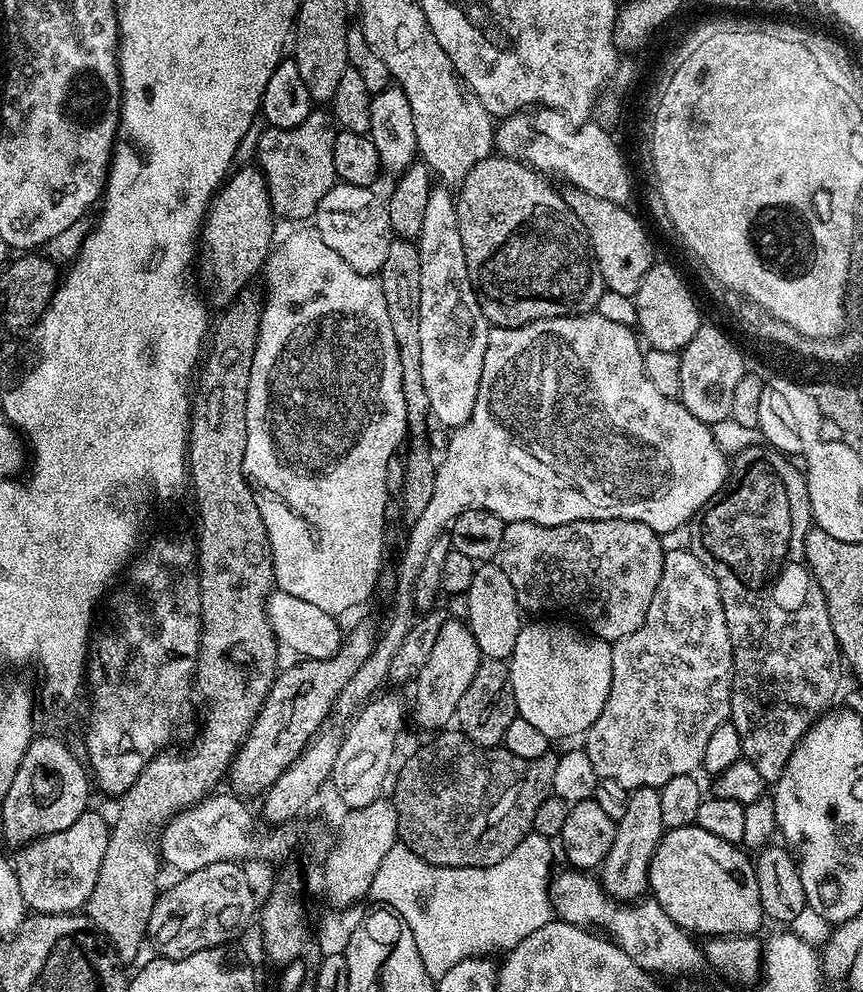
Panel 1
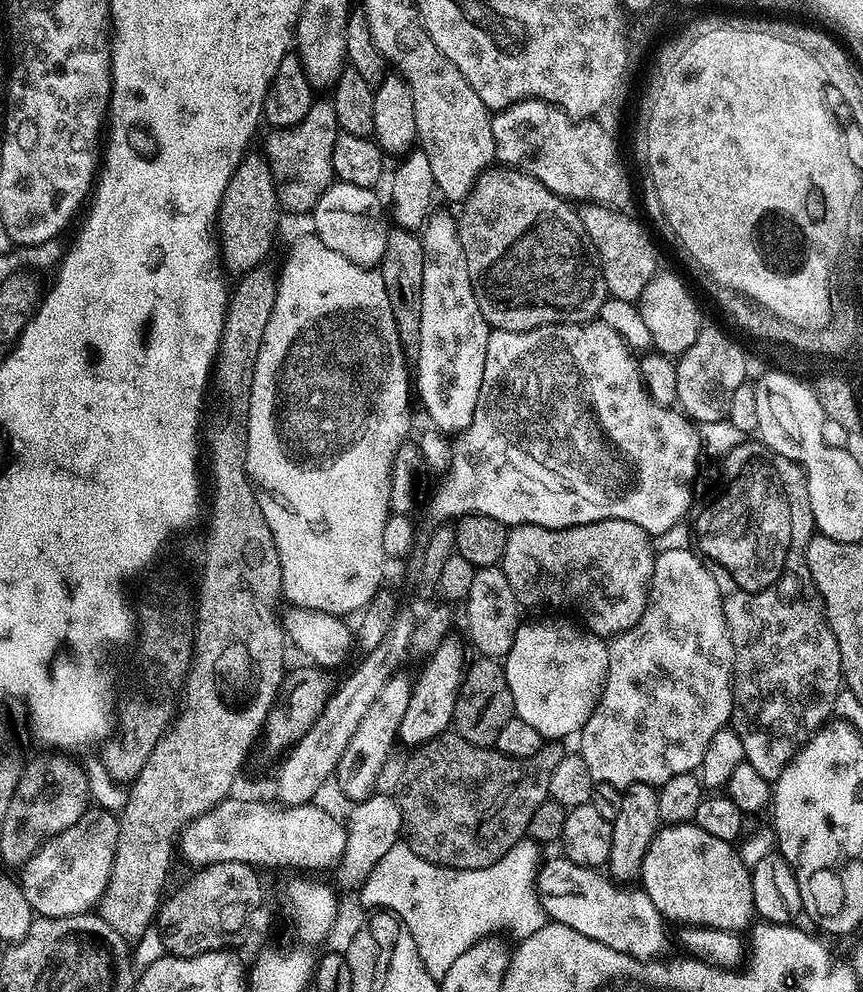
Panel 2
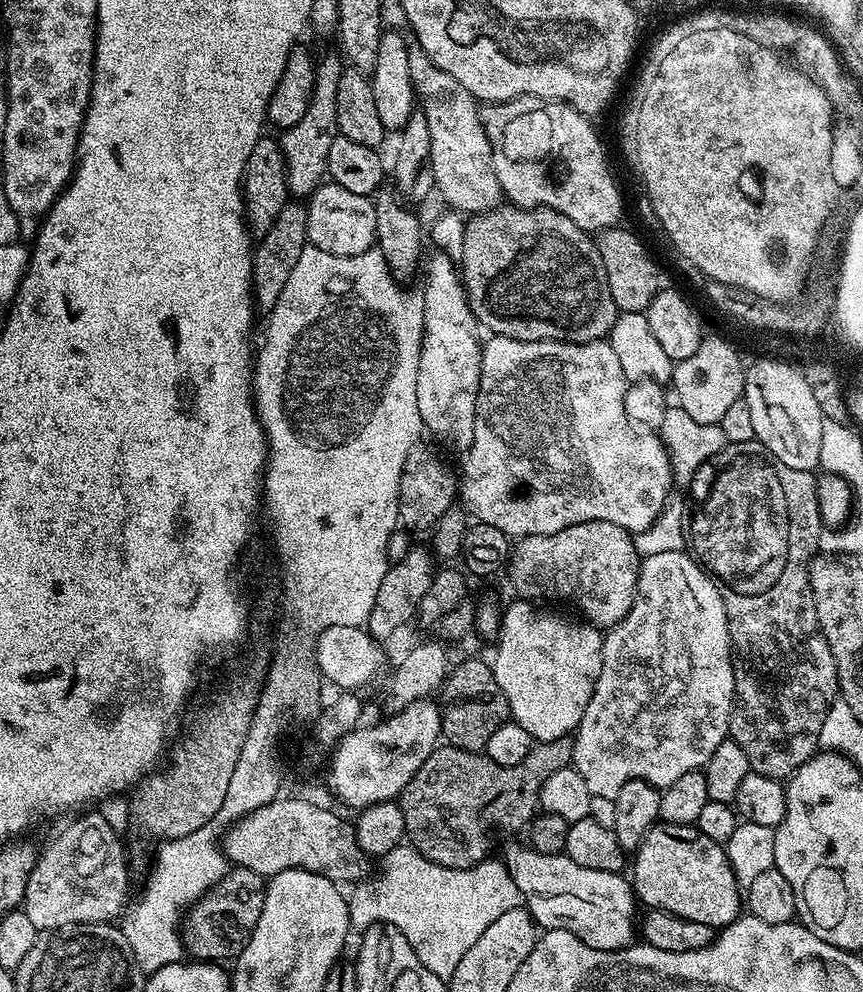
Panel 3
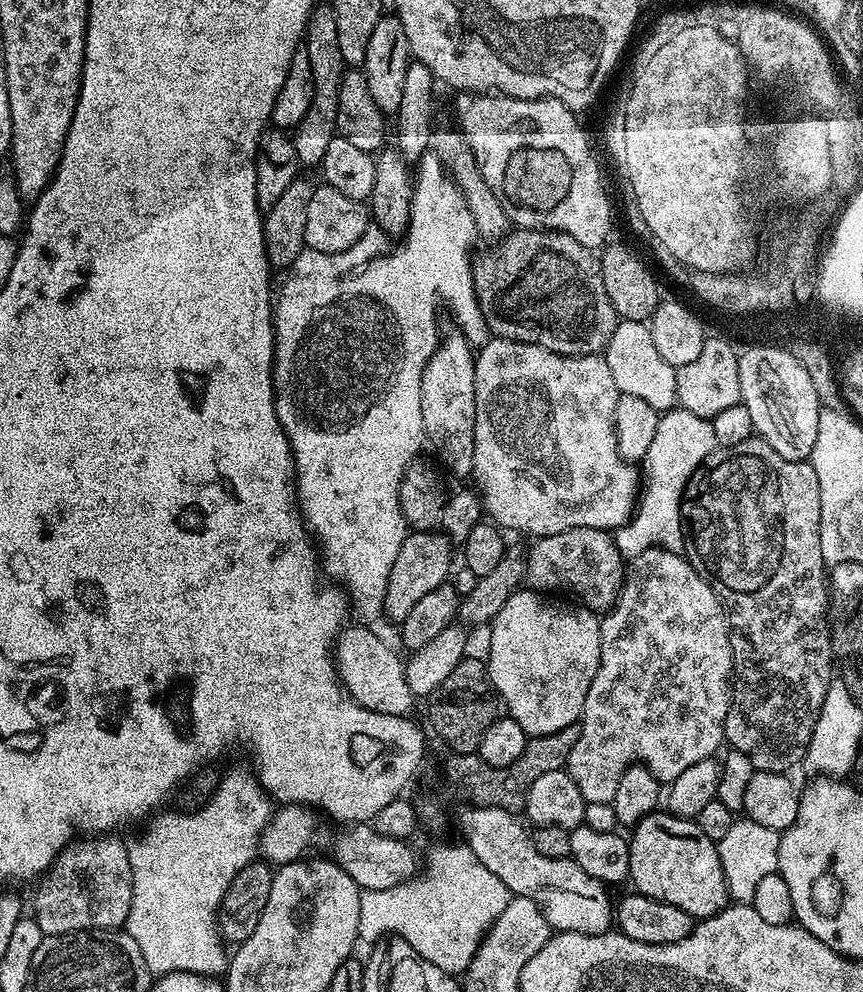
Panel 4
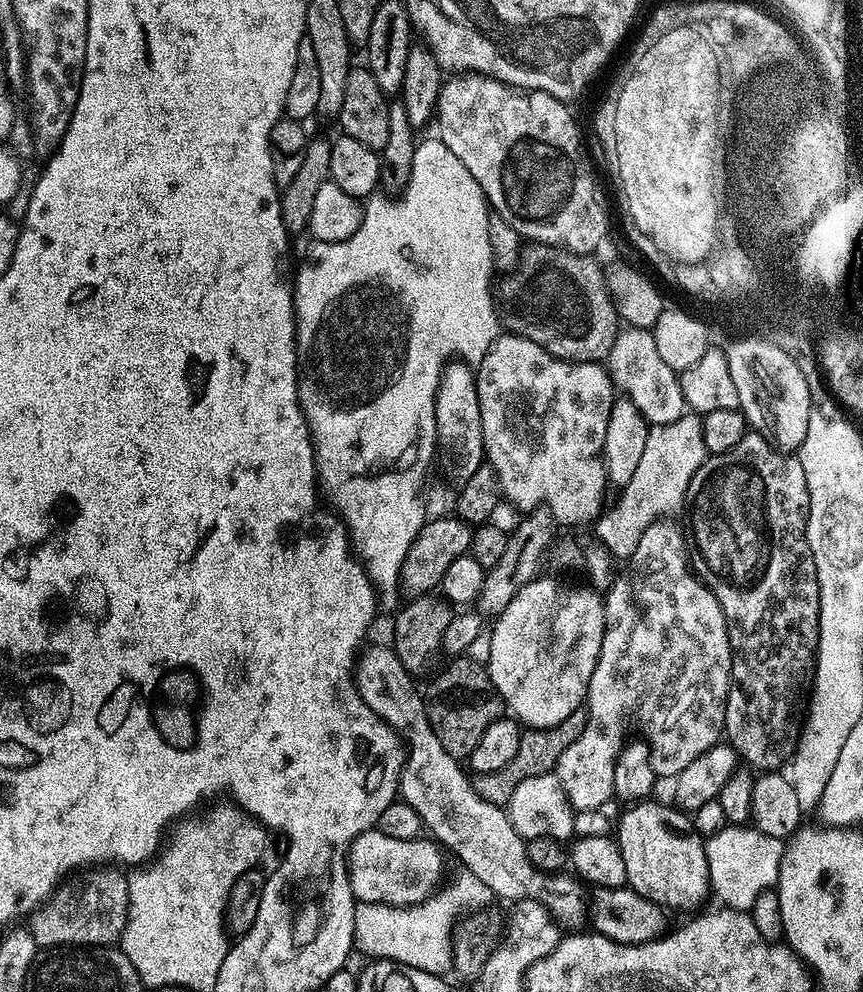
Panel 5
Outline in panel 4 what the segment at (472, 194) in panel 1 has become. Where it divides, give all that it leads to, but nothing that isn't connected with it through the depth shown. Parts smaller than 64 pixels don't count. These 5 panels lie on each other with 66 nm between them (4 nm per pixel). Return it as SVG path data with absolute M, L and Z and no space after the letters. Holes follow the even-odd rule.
M517 227L492 246L481 260L479 257L473 267L477 302L487 331L493 337L538 344L551 352L568 356L600 354L607 349L618 317L610 302L610 294L606 294L606 282L602 282L600 261L593 249L578 242L578 238L567 231Z

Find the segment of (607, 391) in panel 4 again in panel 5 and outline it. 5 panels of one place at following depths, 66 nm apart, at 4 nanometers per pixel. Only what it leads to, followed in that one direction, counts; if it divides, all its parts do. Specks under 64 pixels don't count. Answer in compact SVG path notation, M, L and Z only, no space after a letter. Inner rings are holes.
M501 334L490 346L490 350L482 358L482 362L475 369L476 386L478 390L478 402L481 407L482 438L484 439L484 459L487 467L494 470L496 480L500 484L499 495L504 496L516 508L521 508L521 513L527 514L536 509L547 509L551 512L557 525L564 524L588 524L601 515L604 504L604 484L606 485L606 472L602 467L601 456L604 450L604 439L607 436L608 419L612 413L612 401L614 399L614 385L607 367L600 362L573 362L571 360L559 360L552 356L547 349L530 342L521 336Z

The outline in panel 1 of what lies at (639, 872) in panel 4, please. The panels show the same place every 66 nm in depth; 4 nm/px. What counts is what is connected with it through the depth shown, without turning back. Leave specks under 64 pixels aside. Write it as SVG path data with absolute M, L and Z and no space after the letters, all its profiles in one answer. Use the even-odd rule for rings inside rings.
M695 824L667 829L650 862L651 895L676 925L697 937L759 933L760 923L765 923L766 917L759 896L756 865L753 857L748 857L742 849Z

